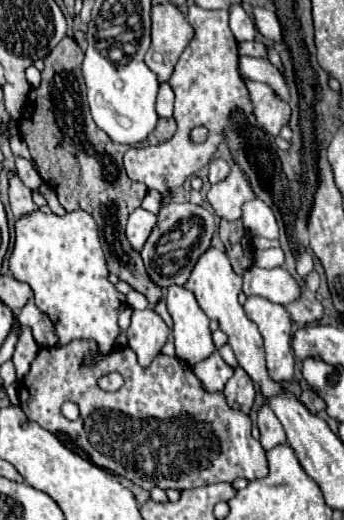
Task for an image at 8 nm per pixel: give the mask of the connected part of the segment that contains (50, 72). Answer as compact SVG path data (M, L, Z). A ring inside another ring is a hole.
M68 36L50 52L44 60L46 68L42 70L42 84L30 92L22 110L20 136L28 144L42 180L58 194L60 204L68 212L76 208L86 210L96 220L102 232L102 250L110 274L142 292L154 306L162 298L162 288L148 278L140 254L130 248L124 234L128 214L140 206L148 188L136 182L134 190L134 182L126 176L122 164L128 146L112 142L108 134L94 124L84 90L82 60L84 52L76 40Z

